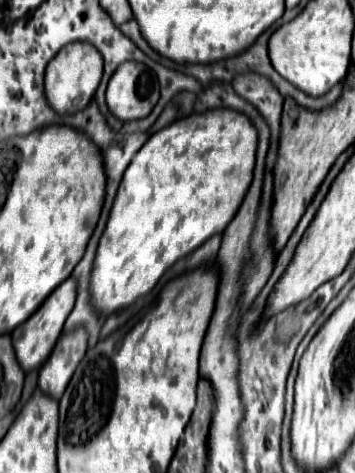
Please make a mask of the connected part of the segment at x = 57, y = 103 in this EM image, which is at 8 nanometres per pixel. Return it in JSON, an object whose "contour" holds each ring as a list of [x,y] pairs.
{"contour":[[[72,42],[72,44],[64,46],[46,68],[46,76],[44,76],[46,100],[56,114],[76,114],[90,104],[90,100],[100,84],[100,78],[102,78],[100,52],[92,44]]]}

